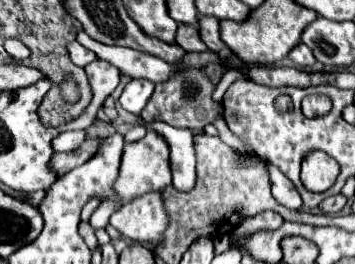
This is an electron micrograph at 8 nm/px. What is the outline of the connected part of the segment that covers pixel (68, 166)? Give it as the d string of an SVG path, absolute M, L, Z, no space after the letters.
M97 139L83 141L81 147L71 153L55 153L51 159L51 171L59 171L59 175L63 175L63 173L71 171L73 167L79 167L81 163L85 163L91 157L91 153L95 151L93 147L99 147Z

